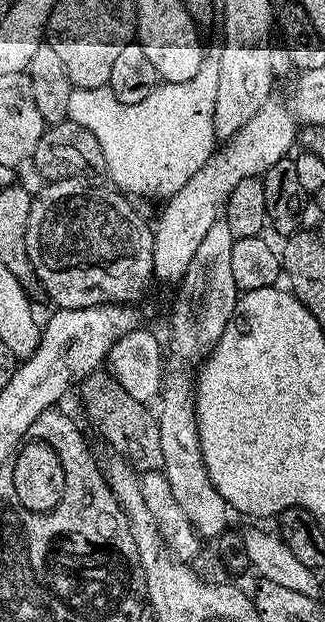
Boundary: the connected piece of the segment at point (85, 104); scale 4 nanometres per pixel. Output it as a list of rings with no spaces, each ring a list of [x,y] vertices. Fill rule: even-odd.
[[[203,67],[191,79],[187,79],[187,83],[161,83],[158,84],[155,91],[151,91],[151,95],[147,95],[147,99],[143,103],[119,103],[119,99],[115,99],[115,95],[108,87],[104,89],[74,89],[73,94],[69,96],[69,115],[68,120],[79,123],[83,127],[87,127],[87,131],[91,131],[91,135],[95,135],[95,139],[99,139],[99,147],[103,147],[103,159],[107,159],[108,180],[122,194],[134,195],[138,193],[141,197],[161,197],[160,199],[168,199],[177,193],[183,187],[183,183],[187,183],[187,179],[191,179],[191,175],[195,175],[195,171],[199,171],[199,167],[203,167],[203,163],[207,163],[207,159],[213,156],[215,152],[215,144],[217,141],[217,128],[215,127],[215,94],[219,92],[219,79],[217,78],[216,68]]]

